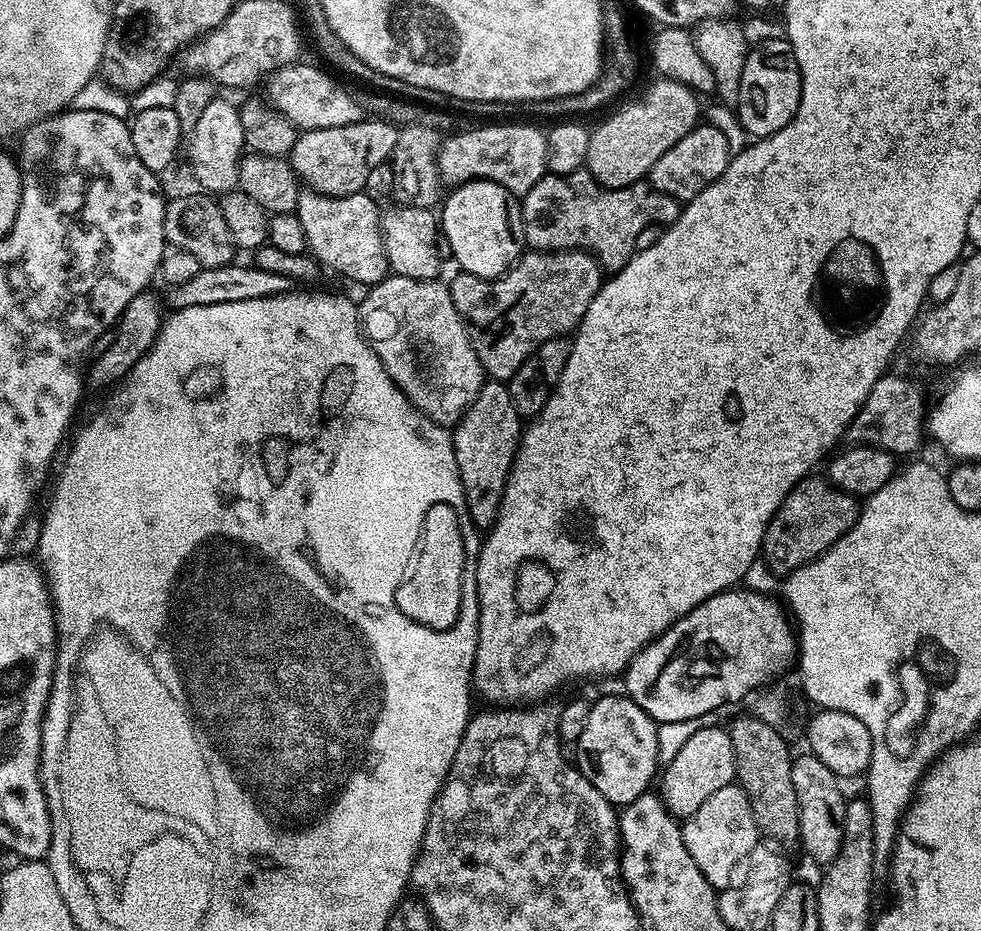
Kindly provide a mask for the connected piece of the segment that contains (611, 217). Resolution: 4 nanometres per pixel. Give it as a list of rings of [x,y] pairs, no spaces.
[[[545,174],[530,191],[522,197],[520,213],[524,223],[524,242],[529,249],[537,252],[578,252],[587,253],[605,273],[621,272],[630,262],[630,258],[637,251],[641,243],[640,235],[652,223],[667,226],[673,224],[680,217],[682,208],[677,201],[661,196],[655,188],[647,183],[631,184],[628,188],[614,188],[611,190],[595,190],[591,192],[580,184],[573,182],[566,176]]]

